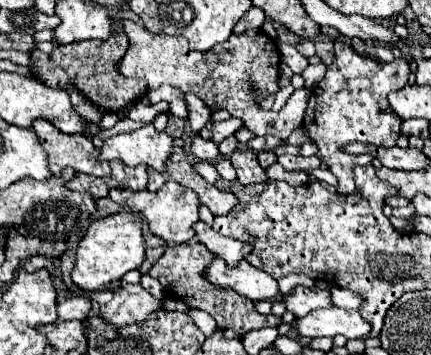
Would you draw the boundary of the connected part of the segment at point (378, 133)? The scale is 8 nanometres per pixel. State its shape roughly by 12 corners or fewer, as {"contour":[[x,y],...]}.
{"contour":[[342,40],[304,128],[330,164],[342,146],[396,146],[388,94],[408,60],[376,62]]}

